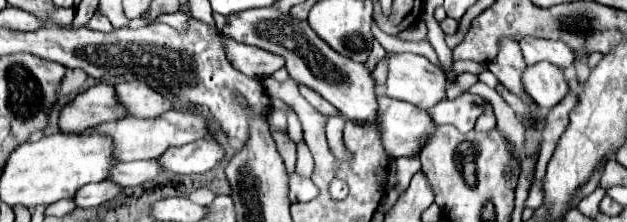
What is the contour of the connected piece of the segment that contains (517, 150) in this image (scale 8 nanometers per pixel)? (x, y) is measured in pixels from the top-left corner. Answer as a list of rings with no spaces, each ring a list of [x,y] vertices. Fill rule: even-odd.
[[[476,82],[468,92],[472,94],[478,94],[478,96],[484,96],[492,102],[494,106],[494,114],[496,114],[496,120],[498,120],[498,132],[502,132],[502,136],[506,136],[506,140],[510,140],[510,148],[512,148],[512,158],[519,163],[520,154],[524,150],[524,126],[522,122],[516,118],[514,110],[498,96],[498,92],[494,88],[488,88],[486,84],[482,82]]]

